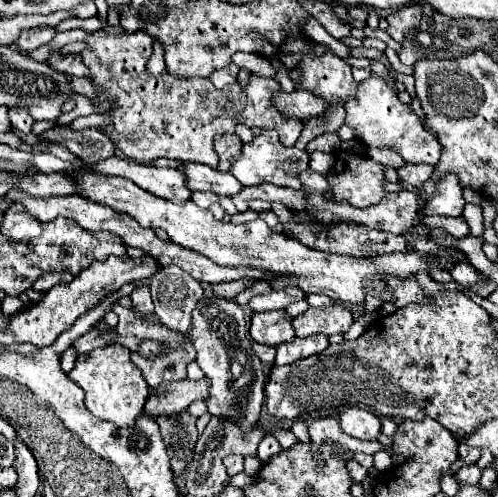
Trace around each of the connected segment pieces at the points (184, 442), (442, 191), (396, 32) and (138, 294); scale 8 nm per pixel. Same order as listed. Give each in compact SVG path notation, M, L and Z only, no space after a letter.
M188 411L170 415L170 417L158 417L162 439L166 443L166 451L172 463L172 471L180 475L186 465L192 461L192 451L198 439L196 431L196 417Z
M446 175L432 195L432 199L426 203L422 215L446 215L446 217L458 217L464 209L464 197L462 187L456 175Z
M410 5L404 9L394 11L392 15L386 17L388 21L388 29L386 33L394 39L394 41L402 41L404 33L412 27L416 27L416 23L420 21L420 5Z
M136 287L132 291L132 301L134 301L134 309L142 315L150 315L154 313L154 307L152 307L152 299L150 299L150 289L148 287Z

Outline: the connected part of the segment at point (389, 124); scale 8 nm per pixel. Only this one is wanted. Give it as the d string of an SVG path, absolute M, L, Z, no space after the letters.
M370 75L362 83L358 83L356 97L348 99L346 105L346 119L344 125L352 127L356 133L354 137L362 141L366 147L378 149L392 149L408 163L428 163L436 165L440 161L442 145L434 139L424 127L420 117L414 113L410 105L400 103L396 91L378 75Z

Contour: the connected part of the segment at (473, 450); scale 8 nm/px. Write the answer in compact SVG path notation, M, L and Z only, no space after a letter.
M460 443L458 455L460 455L460 463L458 463L458 465L462 467L462 465L472 465L472 463L476 463L476 461L480 459L482 451L480 451L478 447L470 447L470 445L466 445L466 443Z

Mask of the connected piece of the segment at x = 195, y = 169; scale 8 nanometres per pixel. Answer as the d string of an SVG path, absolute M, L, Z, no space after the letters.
M184 163L184 173L188 177L188 187L192 191L210 191L214 195L234 197L242 191L242 183L224 171L200 165L200 163Z

